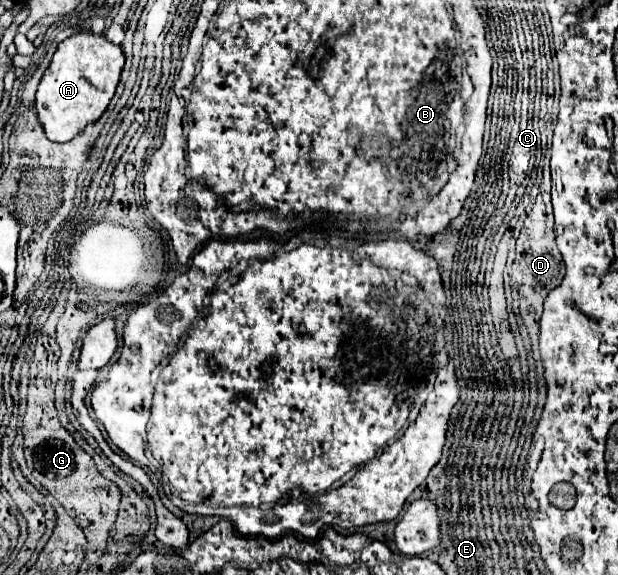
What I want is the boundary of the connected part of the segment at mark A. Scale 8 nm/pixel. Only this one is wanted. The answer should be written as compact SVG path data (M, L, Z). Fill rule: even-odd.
M79 31L59 43L41 83L37 89L35 109L39 121L51 141L71 141L79 135L87 123L95 123L107 109L115 95L125 55L121 45L95 35L91 31Z

